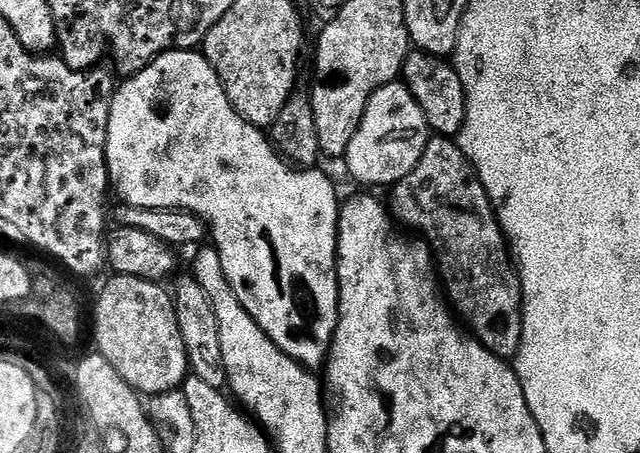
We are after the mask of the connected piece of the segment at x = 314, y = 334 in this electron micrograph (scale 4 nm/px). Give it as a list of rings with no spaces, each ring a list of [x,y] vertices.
[[[169,50],[165,54],[159,55],[154,62],[147,68],[143,68],[139,73],[132,75],[128,79],[129,82],[129,110],[121,110],[114,108],[110,112],[110,128],[107,132],[107,144],[105,145],[105,163],[109,169],[109,180],[112,189],[117,190],[117,194],[121,197],[120,201],[127,206],[135,208],[155,208],[159,210],[182,210],[187,213],[197,214],[203,219],[208,226],[208,237],[211,239],[211,245],[219,252],[219,264],[223,264],[223,276],[227,276],[227,284],[231,284],[231,288],[235,292],[235,296],[239,296],[239,304],[243,304],[243,308],[247,308],[247,312],[255,320],[255,324],[259,324],[259,328],[263,328],[263,332],[267,332],[267,336],[273,343],[278,346],[283,353],[291,356],[296,362],[301,363],[306,368],[318,368],[326,365],[329,356],[329,345],[333,342],[335,336],[335,328],[337,327],[337,309],[339,308],[339,288],[337,287],[337,216],[339,213],[339,205],[337,206],[337,190],[333,187],[333,182],[327,175],[321,171],[321,168],[302,169],[296,165],[290,164],[278,153],[276,147],[270,141],[270,135],[264,129],[252,126],[247,120],[239,116],[235,108],[231,106],[231,102],[227,98],[227,92],[221,83],[219,76],[215,72],[215,68],[211,68],[211,64],[204,56],[204,53],[197,50]]]

